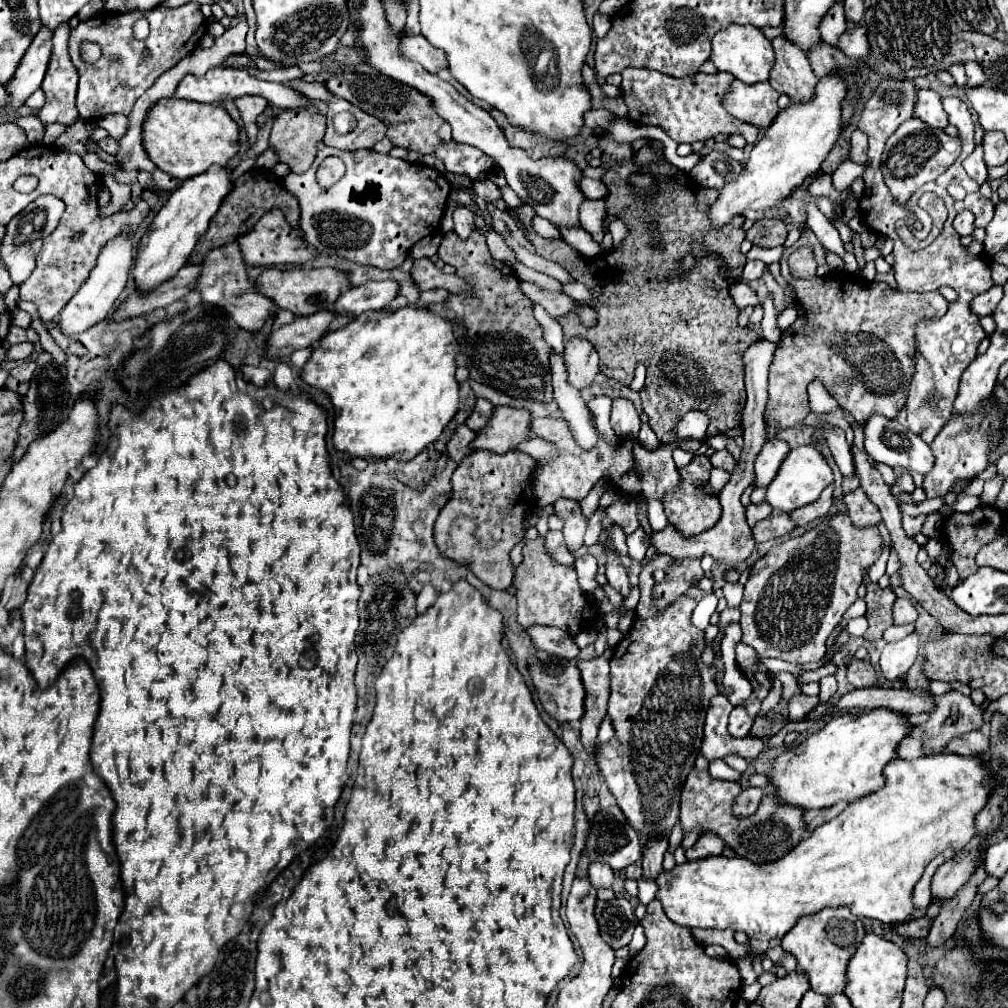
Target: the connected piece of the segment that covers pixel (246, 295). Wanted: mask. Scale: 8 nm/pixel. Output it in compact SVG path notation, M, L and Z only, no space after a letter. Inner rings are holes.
M237 243L217 247L215 251L209 251L205 255L203 265L201 265L201 275L199 275L197 285L195 285L195 291L201 295L203 303L223 309L227 315L235 317L239 327L243 327L247 331L259 331L263 327L263 323L267 321L267 317L271 317L275 313L275 307L273 307L271 299L261 295L257 291L255 283L249 281L247 271L245 271L245 263L241 259L241 251L239 251Z

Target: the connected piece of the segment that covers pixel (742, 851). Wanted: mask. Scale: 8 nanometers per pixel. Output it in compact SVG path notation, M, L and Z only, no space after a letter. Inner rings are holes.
M693 769L685 781L683 793L681 793L681 815L679 823L683 827L683 833L693 831L695 827L701 827L701 833L715 833L719 835L729 849L735 851L737 857L747 859L751 863L773 863L781 859L781 855L787 855L787 851L795 849L797 843L803 839L807 831L807 823L803 819L801 807L791 807L787 803L779 803L775 793L769 793L765 797L765 805L761 807L761 815L749 815L749 817L737 817L733 815L731 807L735 805L735 795L741 791L739 783L731 781L715 781L709 771L697 771Z

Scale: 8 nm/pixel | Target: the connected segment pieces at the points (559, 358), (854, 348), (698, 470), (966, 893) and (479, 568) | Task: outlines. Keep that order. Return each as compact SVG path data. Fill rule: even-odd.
M551 349L549 365L553 373L555 401L559 405L559 411L563 413L561 417L569 421L577 443L583 449L591 449L597 443L597 433L589 419L587 403L581 399L581 393L575 387L571 387L571 383L567 383L567 367L563 363L563 353L557 353L555 349Z
M805 229L799 241L785 249L779 261L781 275L795 287L799 319L783 331L773 355L769 401L765 409L767 439L775 439L779 429L795 427L807 417L807 385L811 381L821 381L837 403L853 415L861 429L873 413L895 419L905 405L909 379L913 377L915 323L919 319L941 317L947 311L947 299L939 291L901 293L887 283L867 283L847 271L795 279L788 266L788 257L795 249L811 247L813 243L817 265L825 263L827 253L811 229ZM801 239L805 243L799 243Z
M695 455L693 461L687 467L683 467L679 473L683 477L681 489L673 495L667 495L665 515L667 515L667 521L671 525L675 525L685 537L693 537L693 535L699 535L699 533L711 529L719 521L721 503L719 503L717 495L709 495L703 489L703 485L709 481L709 473L711 473L711 461L707 455Z
M979 865L977 871L971 875L971 879L957 891L957 895L953 899L939 903L941 905L941 911L933 919L933 925L931 925L929 935L925 939L931 947L943 947L945 941L949 941L955 935L957 925L959 925L965 909L973 903L973 899L977 895L977 887L985 879L987 879L987 871Z
M477 449L461 461L453 473L453 493L435 523L435 543L439 551L457 563L471 563L471 571L493 589L507 589L513 579L511 549L525 539L525 519L535 507L531 479L535 459L521 451L497 455Z

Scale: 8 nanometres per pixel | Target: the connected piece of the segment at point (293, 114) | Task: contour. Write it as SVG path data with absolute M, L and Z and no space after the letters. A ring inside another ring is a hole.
M283 111L273 123L271 147L279 151L279 161L287 163L291 171L303 173L317 155L315 143L323 139L325 127L325 115L319 111Z

